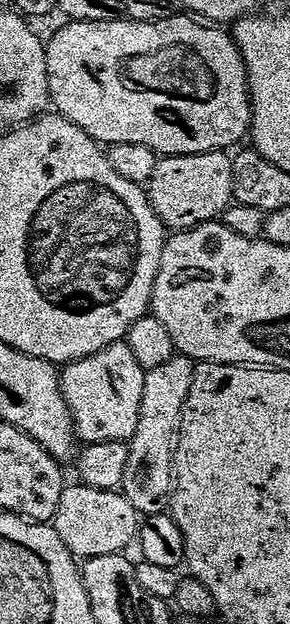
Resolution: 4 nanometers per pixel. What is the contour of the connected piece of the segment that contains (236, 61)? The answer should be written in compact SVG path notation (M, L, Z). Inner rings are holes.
M180 16L161 20L160 22L133 22L120 20L117 22L72 22L68 21L55 35L47 47L47 75L54 109L62 114L77 128L85 131L93 141L110 148L117 144L145 144L145 148L153 148L160 156L178 156L180 154L214 154L230 151L230 146L238 147L242 138L248 137L251 129L251 89L247 83L247 66L243 62L241 52L235 47L234 37L227 34L226 29L215 24L208 24L195 16Z

